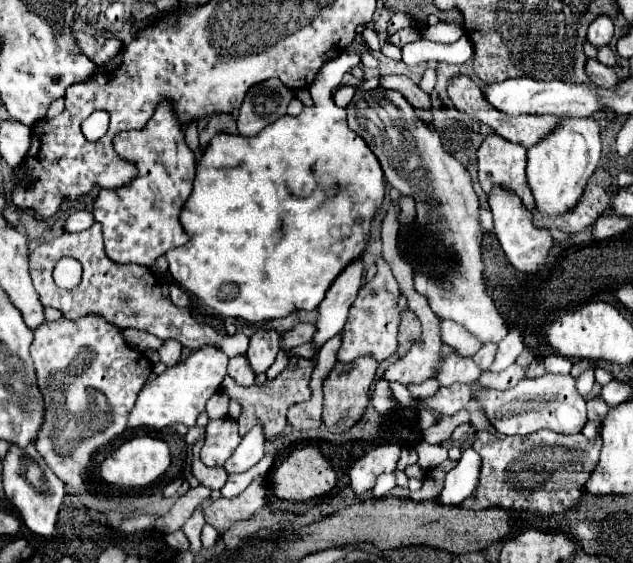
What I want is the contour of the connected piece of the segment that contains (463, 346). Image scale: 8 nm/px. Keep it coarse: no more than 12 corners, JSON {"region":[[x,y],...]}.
{"region":[[442,321],[442,341],[472,357],[480,341],[454,321]]}

